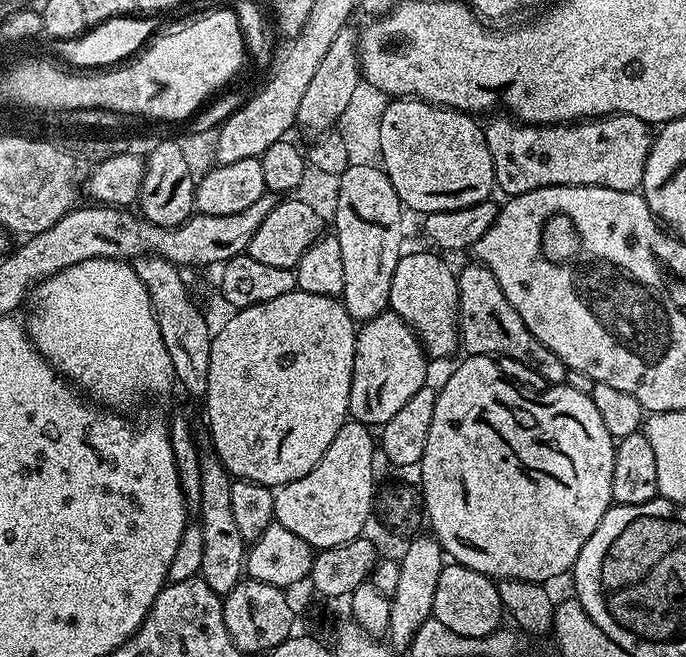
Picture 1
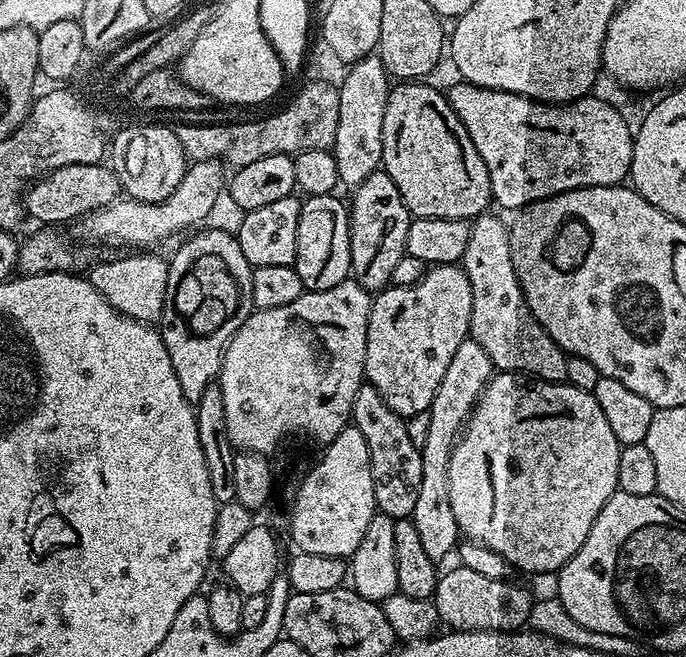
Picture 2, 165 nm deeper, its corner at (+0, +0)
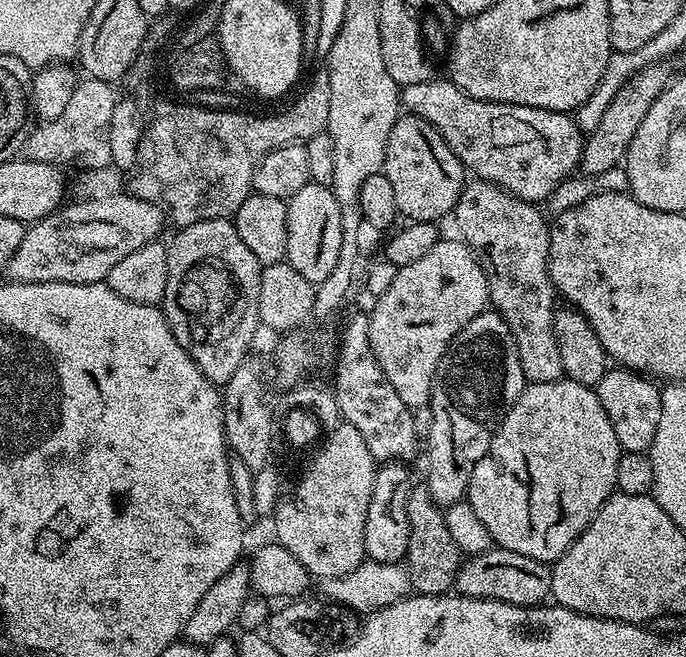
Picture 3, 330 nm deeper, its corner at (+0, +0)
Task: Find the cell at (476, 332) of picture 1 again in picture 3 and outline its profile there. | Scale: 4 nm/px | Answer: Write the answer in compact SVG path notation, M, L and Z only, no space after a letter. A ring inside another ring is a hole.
M472 178L465 183L458 198L454 209L455 216L456 228L460 231L457 232L459 239L468 245L484 268L491 307L504 319L518 346L518 358L522 362L525 381L528 384L541 384L565 379L562 358L558 354L558 341L554 338L554 314L558 307L558 293L552 287L552 279L548 273L550 224L545 213L533 201L518 198L489 180Z

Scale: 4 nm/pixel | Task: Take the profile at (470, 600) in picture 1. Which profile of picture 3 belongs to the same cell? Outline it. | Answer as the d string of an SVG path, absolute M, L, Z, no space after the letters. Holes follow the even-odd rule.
M493 546L488 552L467 557L461 563L456 575L455 591L470 598L534 608L543 605L552 595L552 570L543 560L526 558L526 554L514 554L514 550Z

